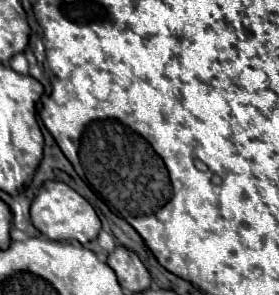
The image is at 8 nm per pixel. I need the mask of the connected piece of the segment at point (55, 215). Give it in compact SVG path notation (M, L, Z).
M45 181L39 195L31 203L31 221L33 225L47 235L53 241L65 241L65 239L77 239L79 243L93 241L97 233L101 231L101 221L93 207L69 185L61 181Z

